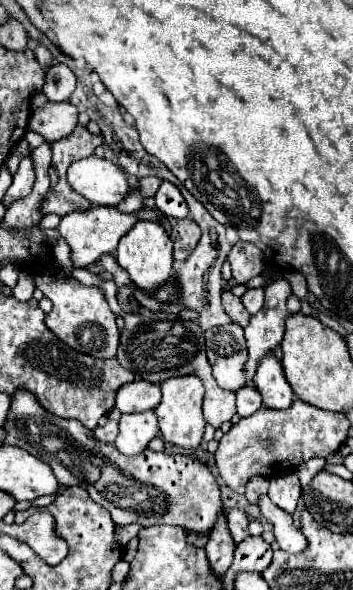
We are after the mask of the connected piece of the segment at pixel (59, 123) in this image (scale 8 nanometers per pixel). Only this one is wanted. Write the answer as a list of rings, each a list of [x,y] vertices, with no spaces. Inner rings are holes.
[[[47,102],[43,108],[35,108],[29,118],[29,130],[41,134],[49,144],[67,138],[77,126],[77,108],[71,102]]]

